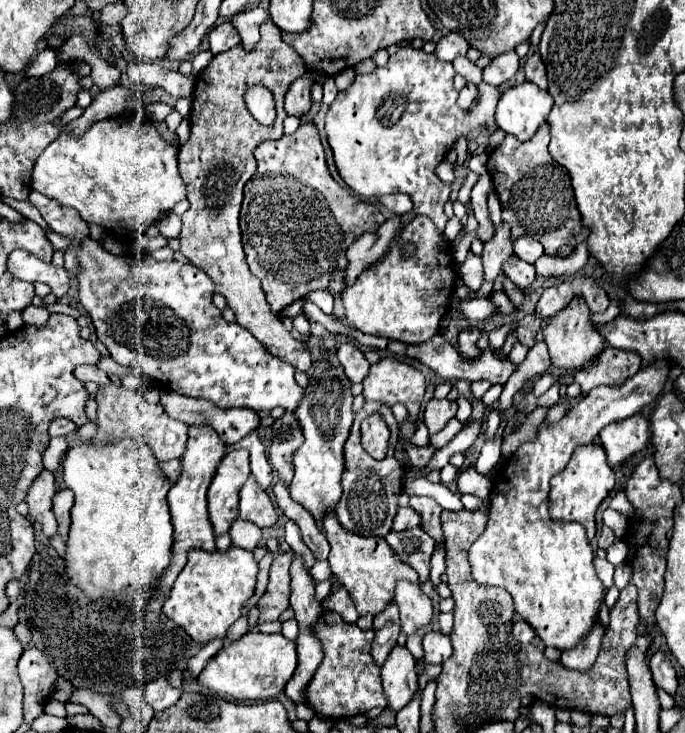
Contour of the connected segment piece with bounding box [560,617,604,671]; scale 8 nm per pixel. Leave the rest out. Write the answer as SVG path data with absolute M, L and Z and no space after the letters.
M598 617L596 627L592 631L588 631L588 639L584 639L584 643L580 647L572 647L572 651L562 651L560 661L564 663L564 667L586 671L598 657L602 635L604 635L604 627Z

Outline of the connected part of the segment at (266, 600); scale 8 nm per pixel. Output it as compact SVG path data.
M292 551L278 553L270 567L270 581L260 597L260 621L276 621L282 611L288 609L290 599L290 563L294 559Z

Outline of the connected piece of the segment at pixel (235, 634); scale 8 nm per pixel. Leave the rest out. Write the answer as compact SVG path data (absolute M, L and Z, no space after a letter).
M242 616L228 629L225 640L231 643L241 638L246 632L248 632L248 618Z

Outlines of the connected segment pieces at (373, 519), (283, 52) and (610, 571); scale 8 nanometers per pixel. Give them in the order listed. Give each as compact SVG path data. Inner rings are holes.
M364 401L362 409L354 417L354 425L350 429L348 443L344 443L346 471L344 471L344 479L342 479L342 497L340 497L340 503L336 505L336 515L338 515L340 525L346 531L358 533L364 537L386 537L390 533L392 519L398 511L398 495L404 489L404 477L406 477L406 467L394 457L396 441L398 441L398 423L392 415L392 409L384 403ZM372 413L380 413L382 419L390 427L390 449L388 449L386 459L382 459L382 461L372 459L360 443L360 421L364 417L370 417Z
M266 21L260 27L260 41L254 45L252 51L244 51L244 47L236 45L220 55L214 55L214 59L210 61L210 65L206 69L202 69L196 77L196 85L194 85L194 93L192 93L192 113L190 113L190 139L180 145L178 149L178 169L180 169L180 177L188 189L188 201L190 201L190 209L182 215L182 233L180 233L180 253L188 259L188 263L192 263L194 267L202 269L214 283L214 291L226 297L228 307L236 313L236 321L248 329L274 357L288 361L290 365L296 367L296 371L308 371L312 361L310 361L310 351L306 347L306 343L296 341L282 325L282 319L278 315L274 315L268 307L268 301L264 297L264 291L260 287L260 279L254 277L248 269L244 251L242 251L242 237L240 237L240 227L238 227L238 215L240 215L240 205L242 205L242 187L246 185L246 181L254 175L256 171L256 159L252 155L254 147L260 145L260 141L266 139L280 139L284 135L284 119L286 119L286 111L284 111L284 95L288 91L288 85L306 73L304 61L300 55L296 55L296 51L292 47L288 47L282 37L280 37L280 29L272 23ZM252 85L264 85L274 93L276 99L276 121L272 127L264 127L260 125L246 109L244 105L244 93L248 87Z
M594 557L594 567L596 567L596 573L598 573L600 581L604 583L604 587L610 589L614 585L614 565L608 563L606 559Z

